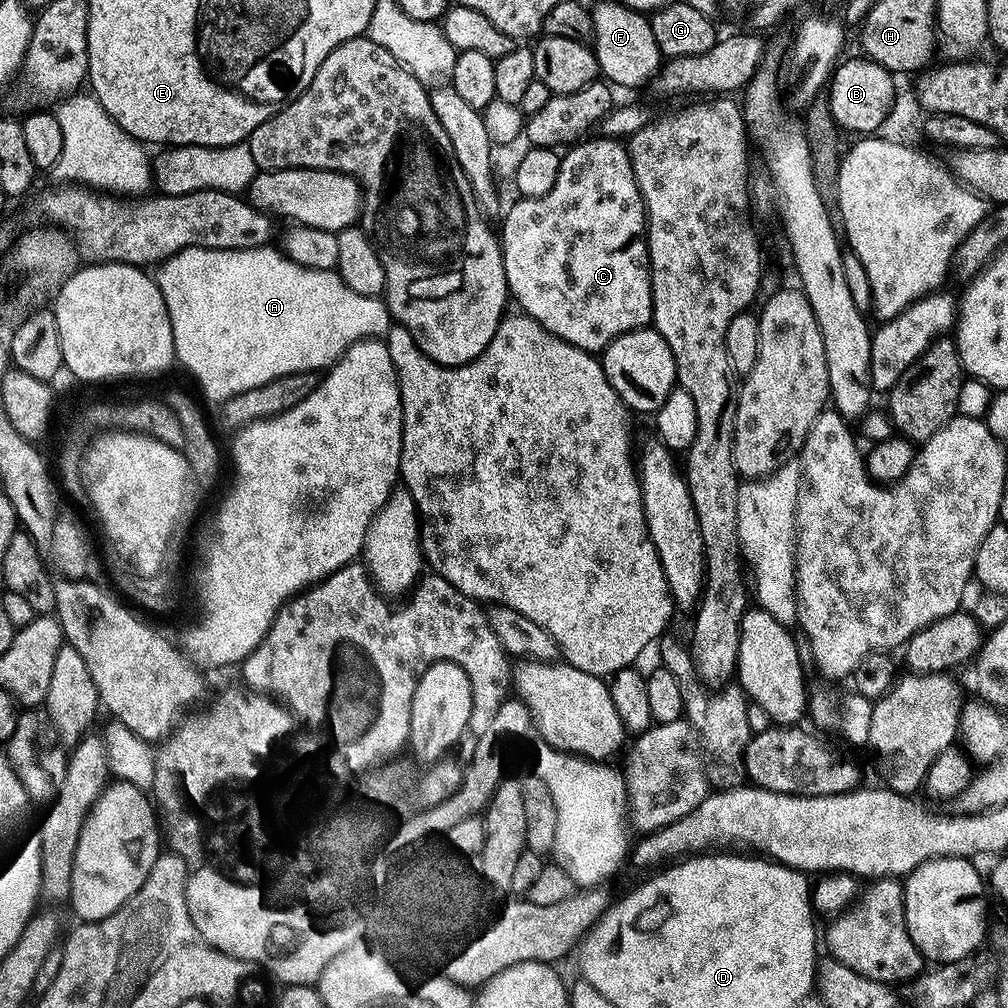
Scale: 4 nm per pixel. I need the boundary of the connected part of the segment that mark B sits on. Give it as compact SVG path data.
M848 60L837 63L830 79L832 90L832 104L830 115L837 125L849 128L856 134L872 134L879 129L886 118L886 114L898 99L893 73L873 60Z

